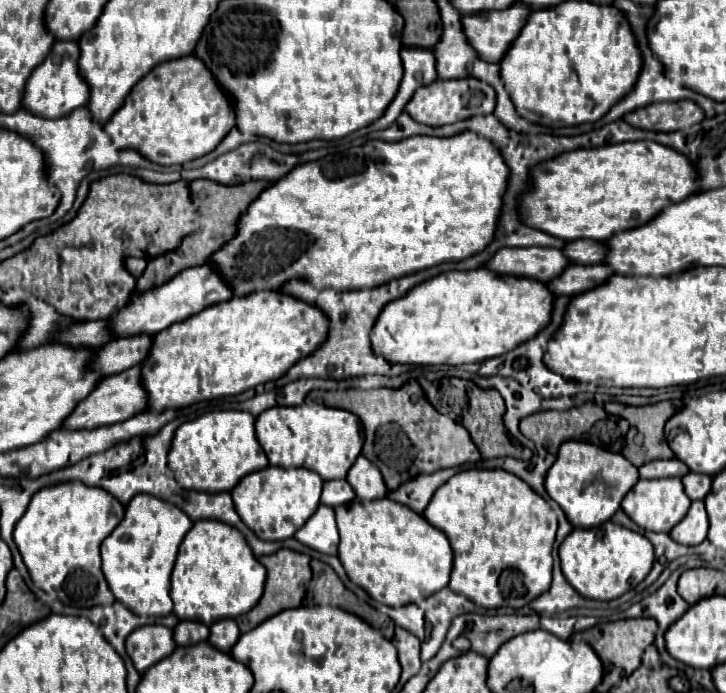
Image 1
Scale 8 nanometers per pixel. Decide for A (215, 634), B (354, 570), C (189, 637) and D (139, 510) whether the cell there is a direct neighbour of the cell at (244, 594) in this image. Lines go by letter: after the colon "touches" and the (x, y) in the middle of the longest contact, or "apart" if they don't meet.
A: touches (220, 619)
B: apart
C: touches (195, 620)
D: touches (174, 565)

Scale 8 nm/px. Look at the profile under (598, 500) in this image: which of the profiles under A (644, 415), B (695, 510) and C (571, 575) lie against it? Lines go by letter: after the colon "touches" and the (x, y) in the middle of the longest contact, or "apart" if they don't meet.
A: touches (629, 460)
B: apart
C: touches (593, 526)

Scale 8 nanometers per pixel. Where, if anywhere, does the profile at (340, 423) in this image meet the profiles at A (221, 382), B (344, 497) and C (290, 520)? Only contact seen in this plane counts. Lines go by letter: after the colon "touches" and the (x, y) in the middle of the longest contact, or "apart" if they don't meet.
A: apart
B: touches (334, 479)
C: touches (301, 467)

